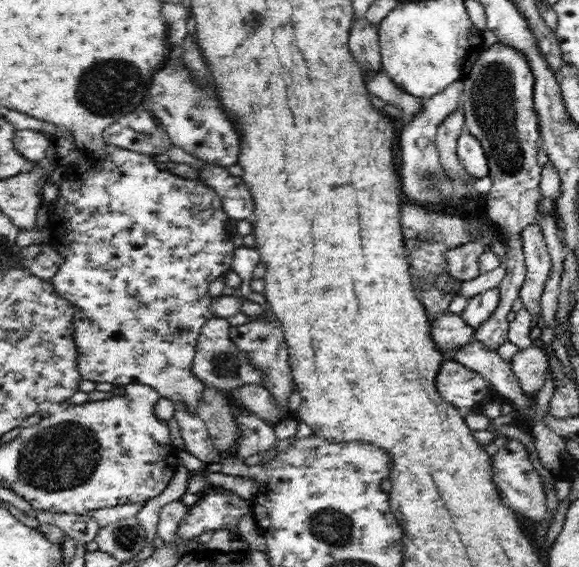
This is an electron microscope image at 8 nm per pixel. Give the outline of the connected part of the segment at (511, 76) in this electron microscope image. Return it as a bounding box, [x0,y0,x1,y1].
[461,41,543,353]

